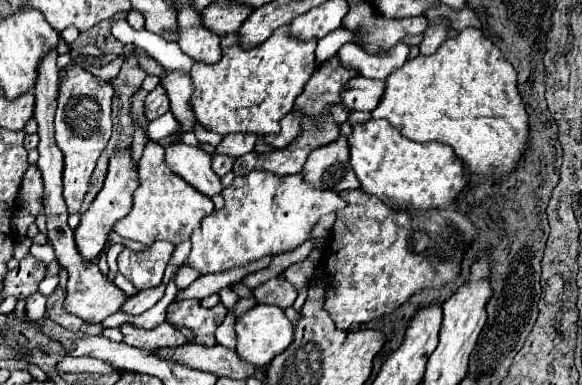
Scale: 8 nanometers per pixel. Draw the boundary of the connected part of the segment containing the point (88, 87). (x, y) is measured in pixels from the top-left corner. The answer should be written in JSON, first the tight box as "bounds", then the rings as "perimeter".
{"bounds":[55,65,113,213],"perimeter":[[[69,65],[61,81],[59,107],[55,115],[55,143],[63,151],[65,169],[63,169],[63,197],[69,213],[77,213],[83,197],[89,189],[89,179],[95,169],[95,163],[105,149],[111,137],[111,99],[113,87],[99,81],[91,73]]]}

